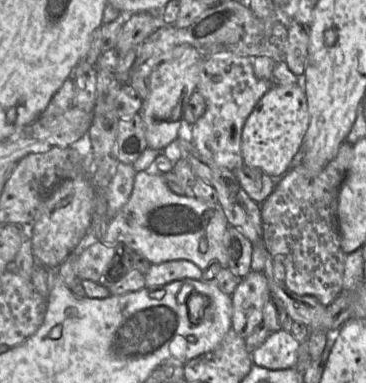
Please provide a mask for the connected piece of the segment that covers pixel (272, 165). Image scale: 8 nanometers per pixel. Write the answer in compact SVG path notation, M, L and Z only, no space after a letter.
M302 83L272 85L260 98L247 117L241 134L241 153L244 164L280 179L303 143L310 122L306 94Z

